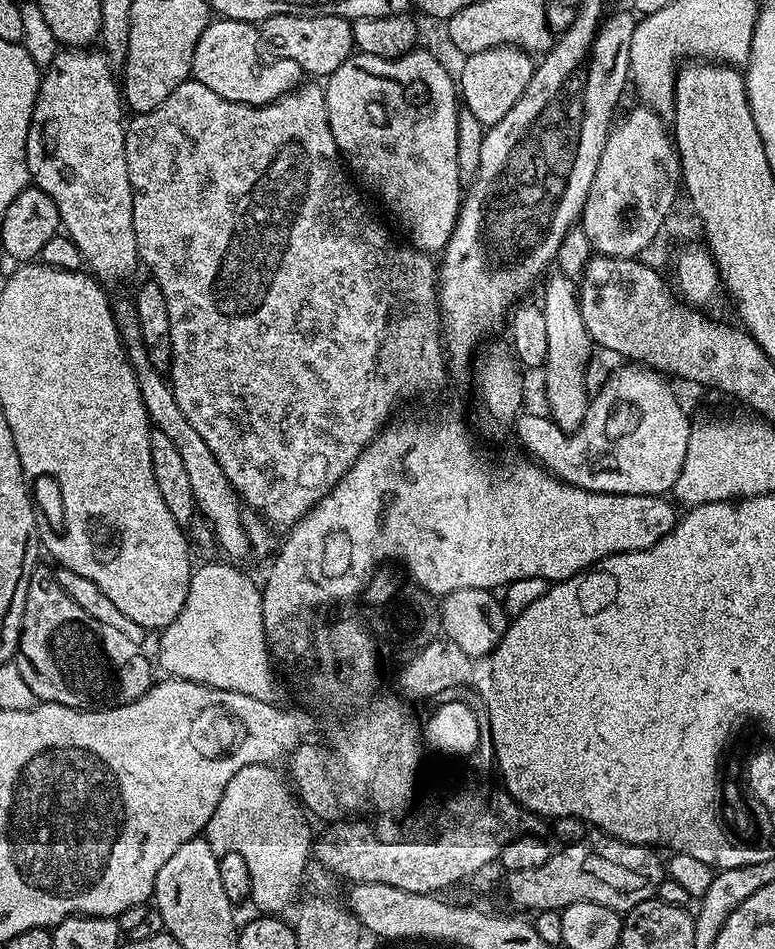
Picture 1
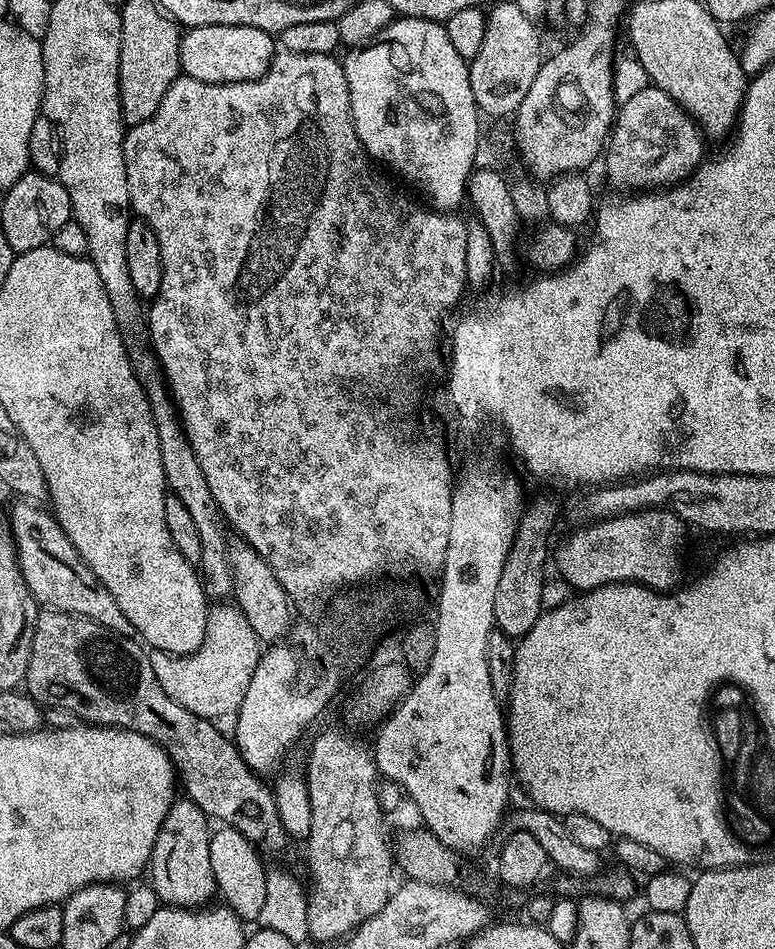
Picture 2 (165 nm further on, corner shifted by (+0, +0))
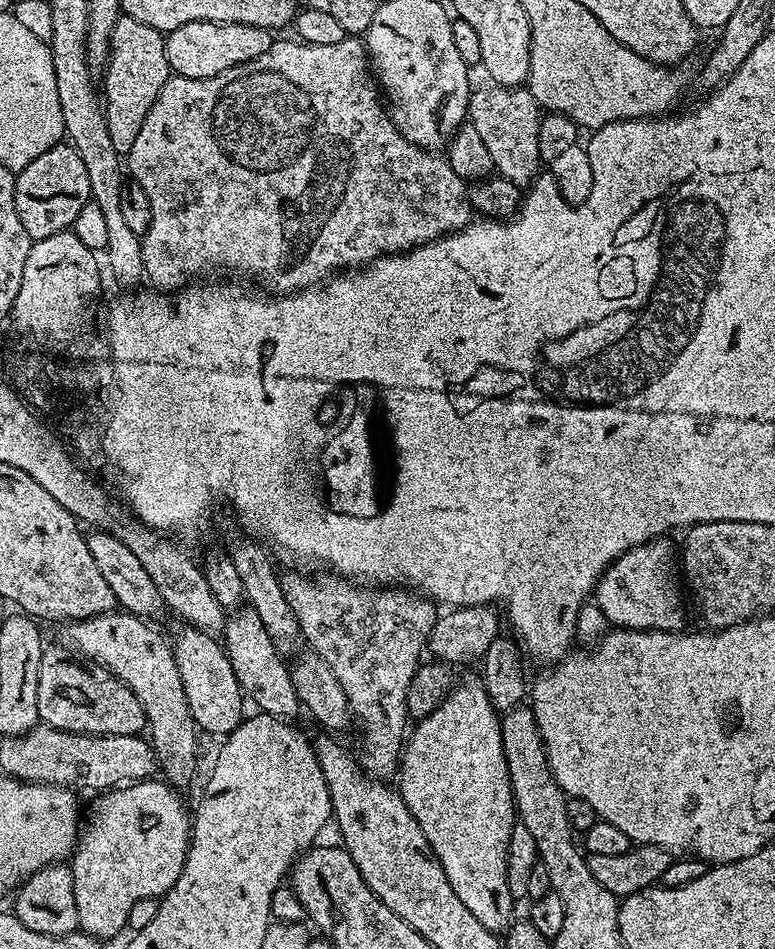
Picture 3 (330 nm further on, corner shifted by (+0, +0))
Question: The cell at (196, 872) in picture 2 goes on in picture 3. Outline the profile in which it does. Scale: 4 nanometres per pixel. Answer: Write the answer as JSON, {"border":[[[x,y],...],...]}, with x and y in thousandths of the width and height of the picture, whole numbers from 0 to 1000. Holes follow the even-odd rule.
{"border":[[[138,645],[89,656],[84,661],[88,663],[83,666],[81,678],[89,684],[99,683],[105,692],[115,691],[108,693],[120,701],[139,705],[173,730],[178,740],[183,740],[194,771],[196,767],[194,783],[201,789],[208,817],[210,813],[210,821],[221,829],[235,832],[253,813],[253,790],[258,773],[243,744],[223,682],[191,658],[195,656],[190,652],[173,649],[169,645]]]}

